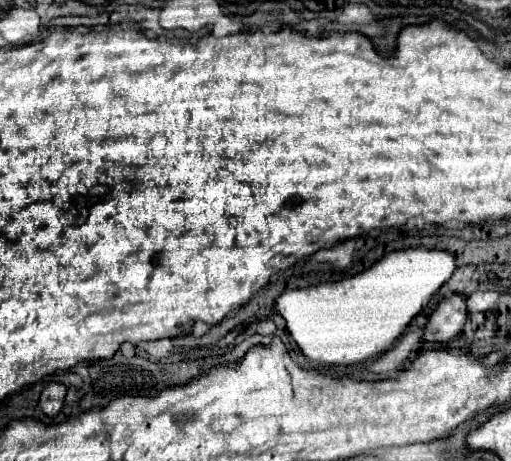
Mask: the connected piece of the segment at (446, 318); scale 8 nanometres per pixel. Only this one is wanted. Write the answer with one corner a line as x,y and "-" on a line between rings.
450,295
438,303
434,313
428,317
428,323
422,331
422,339
430,343
446,343
452,337
460,335
468,319
464,295

